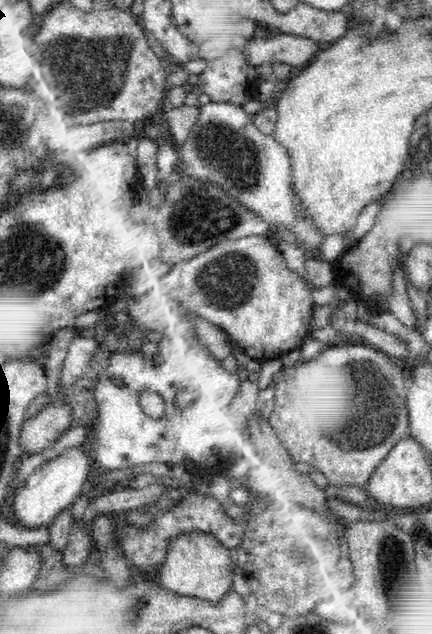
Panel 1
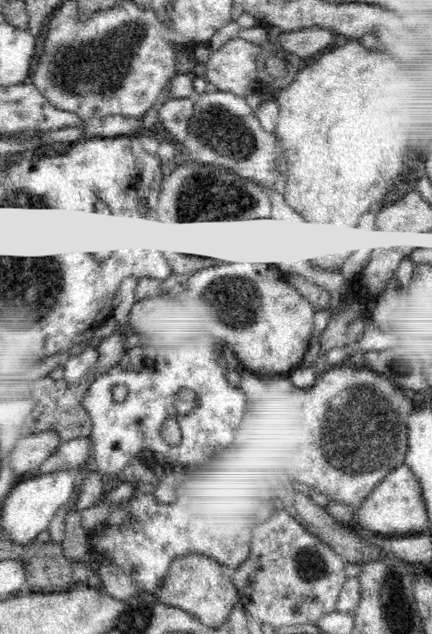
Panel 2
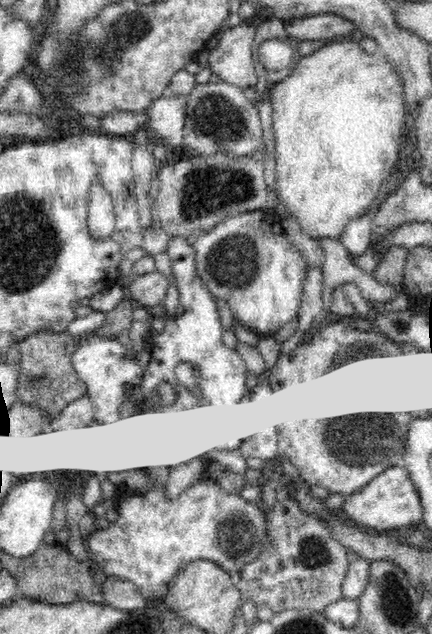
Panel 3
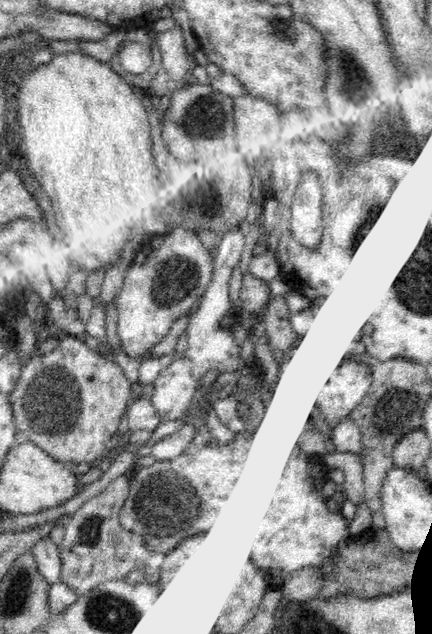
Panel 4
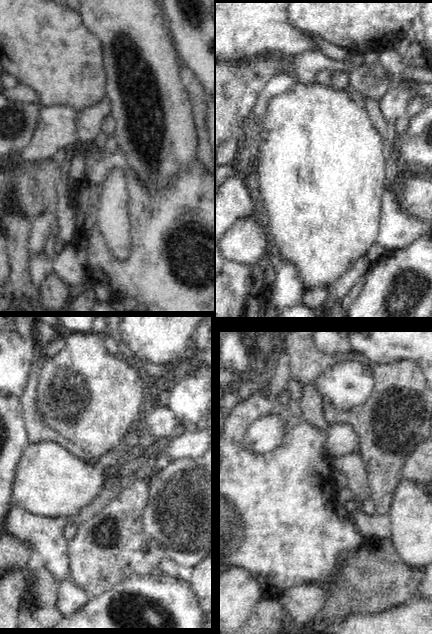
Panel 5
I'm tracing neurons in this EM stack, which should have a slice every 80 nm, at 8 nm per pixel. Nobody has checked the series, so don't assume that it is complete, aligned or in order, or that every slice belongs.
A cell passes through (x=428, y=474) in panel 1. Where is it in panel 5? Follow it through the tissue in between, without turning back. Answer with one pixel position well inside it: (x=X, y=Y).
(x=48, y=482)

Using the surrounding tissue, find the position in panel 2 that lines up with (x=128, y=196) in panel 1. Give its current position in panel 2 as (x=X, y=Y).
(x=132, y=187)

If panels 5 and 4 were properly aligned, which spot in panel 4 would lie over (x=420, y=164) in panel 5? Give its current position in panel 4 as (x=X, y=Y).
(x=194, y=150)

